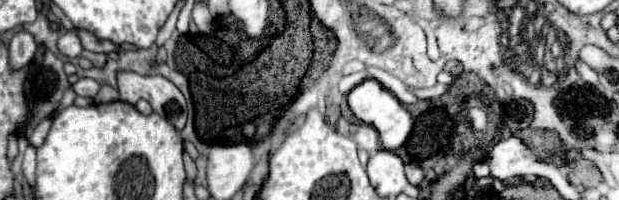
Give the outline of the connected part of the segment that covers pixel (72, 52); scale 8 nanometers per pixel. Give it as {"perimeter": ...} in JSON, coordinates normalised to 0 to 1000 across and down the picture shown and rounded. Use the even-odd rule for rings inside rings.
{"perimeter":[[[108,155],[108,165],[95,195],[92,225],[95,225],[95,255],[99,255],[102,275],[108,275],[108,285],[124,285],[124,275],[131,275],[131,255],[134,255],[131,205],[128,205],[128,185],[124,185],[121,155]]]}

